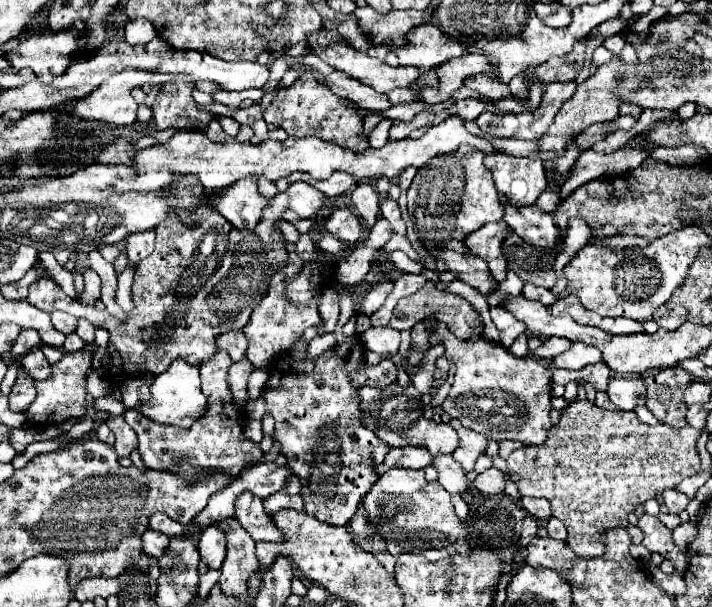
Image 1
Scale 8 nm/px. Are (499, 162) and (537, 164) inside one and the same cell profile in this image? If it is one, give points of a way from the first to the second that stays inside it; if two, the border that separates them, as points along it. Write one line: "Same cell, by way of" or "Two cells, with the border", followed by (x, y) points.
Same cell, by way of (534, 167)

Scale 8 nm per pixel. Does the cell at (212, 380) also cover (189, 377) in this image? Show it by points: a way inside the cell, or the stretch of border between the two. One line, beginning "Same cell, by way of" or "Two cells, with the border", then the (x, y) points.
Two cells, with the border (177, 427), (192, 427), (197, 419), (203, 417), (210, 405), (208, 396), (202, 390), (200, 365)

